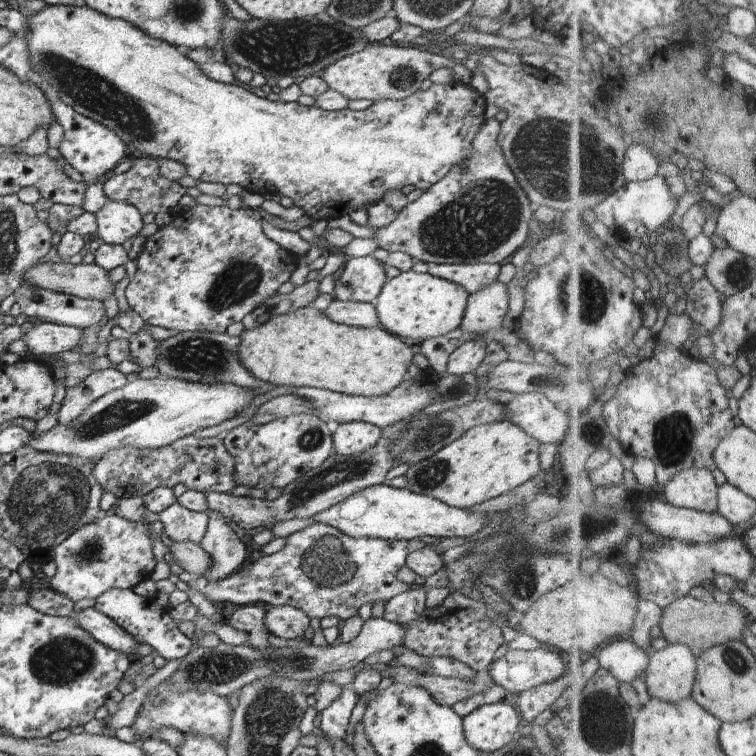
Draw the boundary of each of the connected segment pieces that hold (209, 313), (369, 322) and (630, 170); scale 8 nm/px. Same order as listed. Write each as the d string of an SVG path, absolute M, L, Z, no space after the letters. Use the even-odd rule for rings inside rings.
M207 205L194 206L175 214L173 221L147 238L137 259L138 270L125 288L127 303L150 326L162 326L172 330L208 331L226 333L233 322L242 321L263 302L278 292L278 288L290 280L296 257L278 243L272 241L262 229L260 210L232 209Z
M334 298L332 304L324 312L328 318L351 327L381 326L374 302L339 301Z
M634 143L627 154L625 173L630 181L647 181L660 174L660 157L646 145Z

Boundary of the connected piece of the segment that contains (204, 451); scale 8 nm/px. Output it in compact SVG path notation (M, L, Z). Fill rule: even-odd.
M188 435L157 449L120 447L118 450L107 452L95 464L93 474L104 492L113 492L118 499L143 497L156 487L173 489L176 484L184 484L187 489L203 493L217 490L227 495L238 486L234 478L233 456L227 451L220 435L210 438Z

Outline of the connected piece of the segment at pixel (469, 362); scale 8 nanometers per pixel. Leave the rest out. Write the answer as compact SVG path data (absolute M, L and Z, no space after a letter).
M473 338L450 354L447 360L447 370L451 375L476 374L476 368L486 358L485 354L486 343L481 338Z

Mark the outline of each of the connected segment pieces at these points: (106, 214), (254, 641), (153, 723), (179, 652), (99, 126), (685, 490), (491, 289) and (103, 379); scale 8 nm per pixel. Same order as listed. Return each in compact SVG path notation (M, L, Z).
M107 200L95 217L98 236L113 245L122 245L128 238L135 238L145 225L141 212L122 201Z
M260 604L240 605L230 616L229 624L234 628L243 630L249 634L248 642L244 645L250 645L259 649L273 647L268 643L267 629L264 617L266 608L260 607Z
M166 680L151 690L148 698L144 701L136 720L131 726L142 736L140 742L144 742L148 737L155 736L154 732L158 728L172 727L180 732L212 737L219 743L226 742L231 731L231 716L233 710L229 705L227 697L221 697L217 694L207 692L199 693L188 691L178 693L173 685Z
M111 588L96 599L94 607L119 624L138 643L150 644L167 661L183 659L191 651L193 644L179 629L170 609L160 607L152 599L138 595L132 589Z
M61 100L58 102L50 102L55 114L56 120L64 128L64 140L59 148L62 156L67 163L76 168L84 181L94 180L104 174L108 174L110 170L114 170L120 162L124 161L131 155L127 144L105 124L96 122L79 112L75 108L64 104Z
M696 467L685 470L662 491L670 502L679 507L721 512L721 484L712 469Z
M496 280L490 286L469 295L460 328L476 335L500 328L508 309L507 284Z
M109 367L90 374L84 382L77 386L67 387L66 395L58 417L59 424L70 424L78 419L86 409L101 396L122 388L126 375L115 368Z

